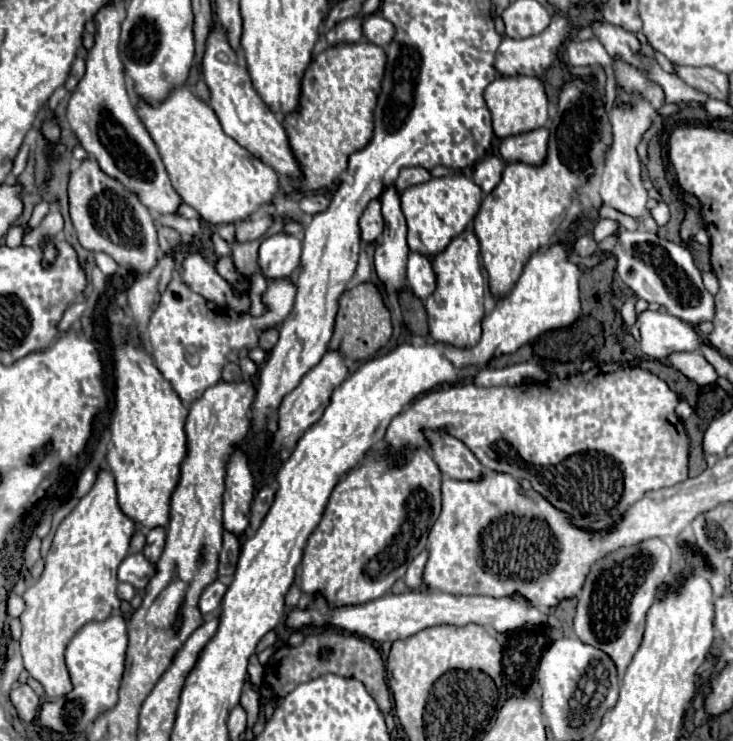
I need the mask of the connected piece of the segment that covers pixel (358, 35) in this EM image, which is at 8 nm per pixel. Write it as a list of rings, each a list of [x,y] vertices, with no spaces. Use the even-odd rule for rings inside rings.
[[[345,18],[341,22],[335,24],[335,28],[331,28],[327,32],[327,40],[329,44],[341,44],[341,42],[359,42],[363,40],[363,18]]]

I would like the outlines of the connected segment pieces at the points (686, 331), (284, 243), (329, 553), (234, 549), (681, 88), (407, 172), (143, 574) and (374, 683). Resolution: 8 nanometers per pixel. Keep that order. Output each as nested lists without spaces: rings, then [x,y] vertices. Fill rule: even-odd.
[[[643,310],[637,314],[641,350],[655,360],[667,358],[671,352],[693,352],[699,348],[701,336],[691,324],[677,320],[665,310]]]
[[[289,234],[267,236],[259,246],[259,266],[267,280],[287,278],[299,266],[301,242]]]
[[[371,450],[367,460],[335,486],[321,522],[307,540],[299,566],[303,594],[311,600],[321,594],[331,608],[385,596],[427,544],[429,530],[441,514],[441,476],[427,450],[407,452],[403,466],[393,466],[381,450]]]
[[[223,532],[223,548],[219,554],[219,576],[231,576],[237,568],[241,544],[233,532]]]
[[[653,60],[653,68],[649,68],[649,72],[653,72],[653,80],[657,80],[657,84],[661,84],[665,88],[665,96],[667,96],[667,104],[673,102],[689,102],[689,100],[697,100],[697,102],[707,102],[707,96],[689,88],[679,76],[663,72],[661,66]]]
[[[403,168],[397,182],[395,182],[395,190],[397,190],[397,194],[403,194],[405,188],[415,186],[415,184],[423,184],[429,178],[431,178],[431,174],[425,168]]]
[[[129,554],[121,562],[117,576],[119,576],[119,582],[129,582],[137,590],[145,590],[145,586],[153,578],[153,572],[155,572],[155,566],[149,564],[149,560],[145,560],[145,556]]]
[[[331,626],[319,634],[307,634],[301,646],[279,648],[265,664],[263,684],[273,692],[275,704],[279,704],[289,692],[293,692],[293,688],[297,688],[297,684],[315,680],[317,676],[323,676],[323,674],[337,674],[343,678],[355,678],[355,680],[363,682],[367,692],[373,696],[379,710],[383,712],[383,716],[387,716],[391,712],[389,688],[385,684],[385,664],[381,660],[379,650],[373,646],[373,642],[367,642],[365,638],[361,638],[357,634],[337,632]],[[323,648],[327,650],[327,654],[321,654]]]

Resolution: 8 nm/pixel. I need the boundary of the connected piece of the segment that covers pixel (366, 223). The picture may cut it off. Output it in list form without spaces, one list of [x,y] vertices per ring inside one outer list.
[[[375,198],[369,202],[369,206],[365,208],[361,220],[361,238],[369,244],[373,240],[377,240],[377,236],[383,232],[383,214],[381,214],[381,202]]]

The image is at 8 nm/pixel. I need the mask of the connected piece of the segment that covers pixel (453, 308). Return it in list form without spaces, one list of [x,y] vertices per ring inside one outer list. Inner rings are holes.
[[[465,230],[451,240],[445,252],[437,254],[433,260],[433,272],[437,278],[435,292],[425,300],[431,338],[441,344],[451,344],[457,348],[473,348],[481,338],[483,298],[485,280],[481,276],[479,264],[479,242],[471,230]]]

